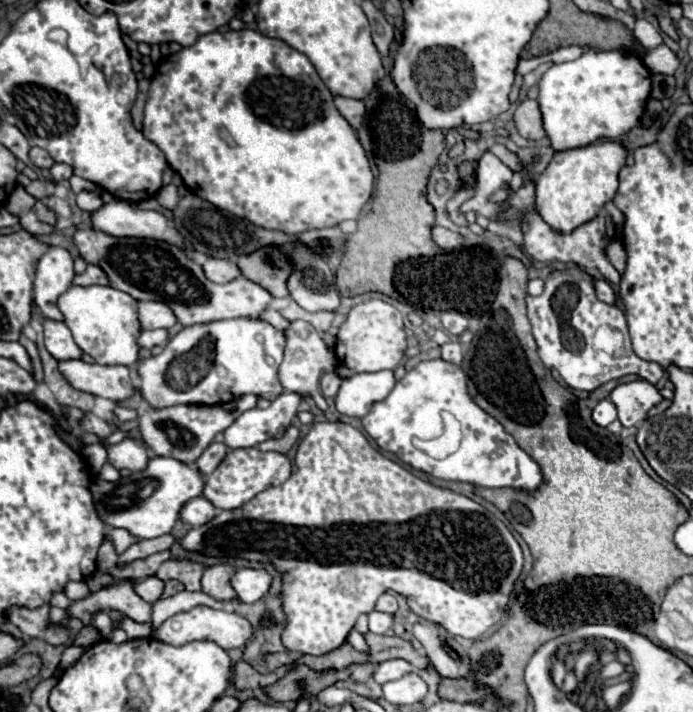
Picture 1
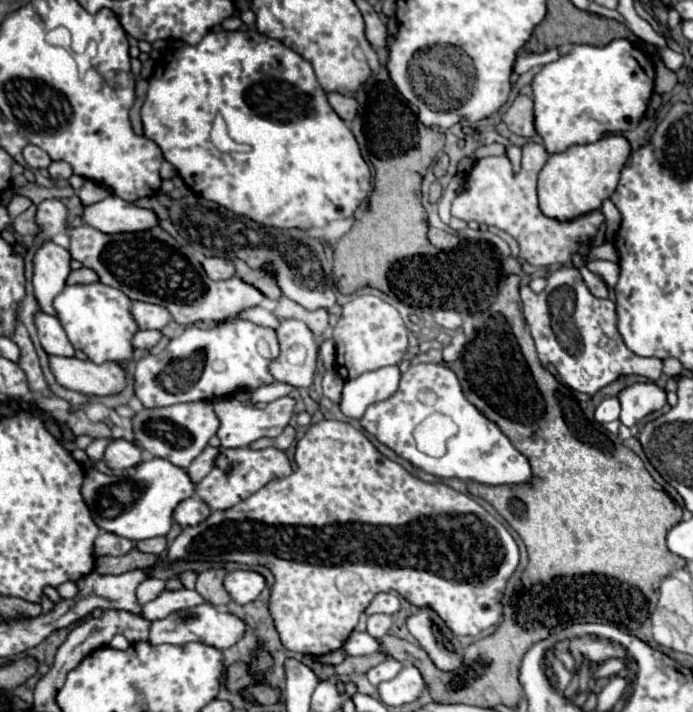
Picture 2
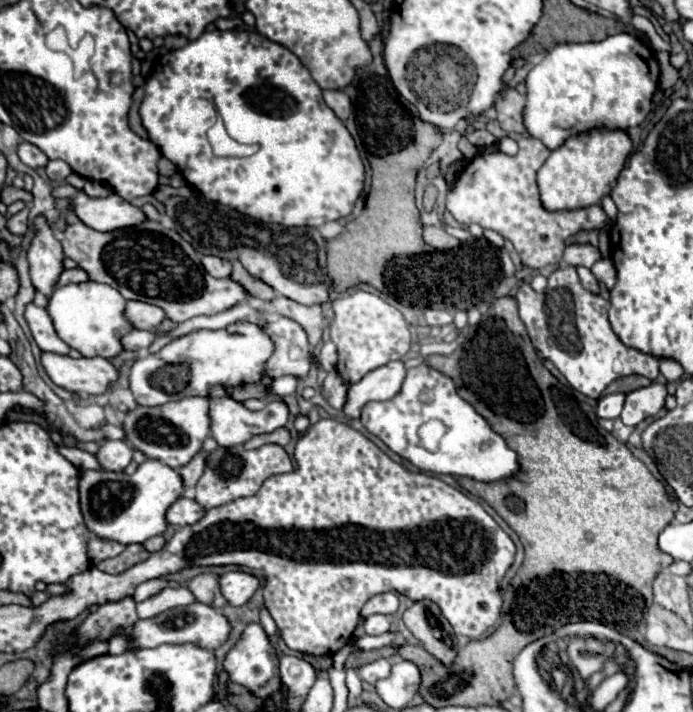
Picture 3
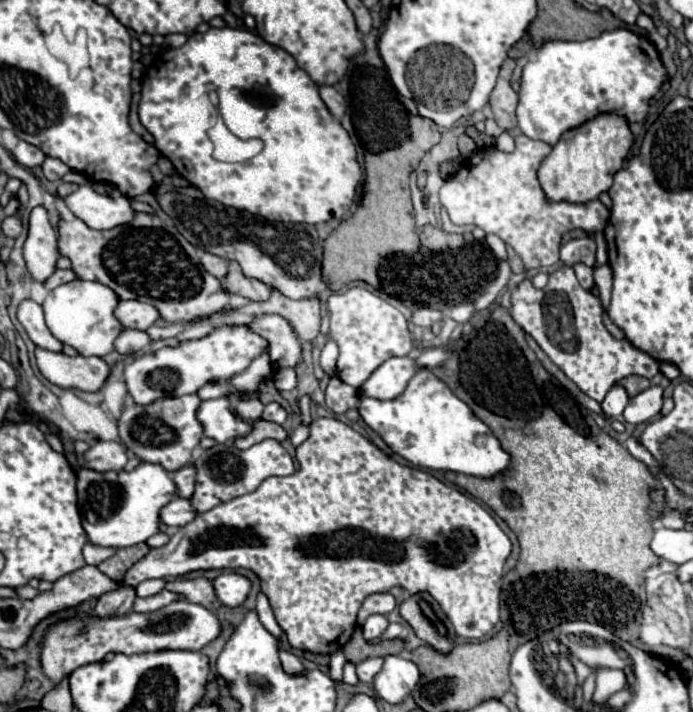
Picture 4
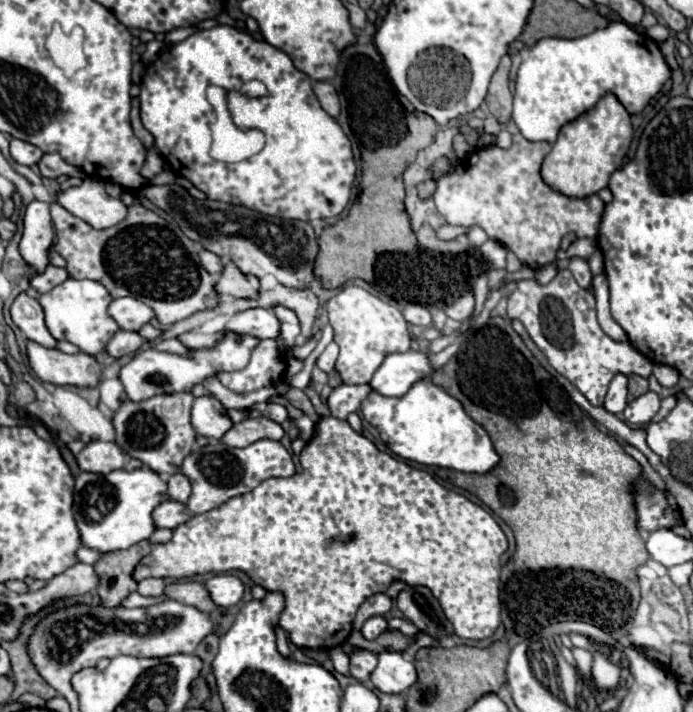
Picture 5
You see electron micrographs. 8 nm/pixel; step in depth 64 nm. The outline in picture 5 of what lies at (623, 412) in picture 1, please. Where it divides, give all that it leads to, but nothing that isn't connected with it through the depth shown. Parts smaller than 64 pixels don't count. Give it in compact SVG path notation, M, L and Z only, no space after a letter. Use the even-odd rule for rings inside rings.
M646 392L632 400L624 410L624 420L630 424L648 424L660 408L660 398L654 392Z

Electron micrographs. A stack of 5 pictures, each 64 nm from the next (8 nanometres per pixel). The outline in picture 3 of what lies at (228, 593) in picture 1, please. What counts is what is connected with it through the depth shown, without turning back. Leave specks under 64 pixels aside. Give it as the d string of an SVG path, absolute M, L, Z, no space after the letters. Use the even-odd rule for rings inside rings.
M200 574L196 578L192 578L190 582L186 582L186 588L194 594L194 598L202 604L208 604L216 610L220 610L226 600L220 592L220 586L218 586L218 576L216 574Z

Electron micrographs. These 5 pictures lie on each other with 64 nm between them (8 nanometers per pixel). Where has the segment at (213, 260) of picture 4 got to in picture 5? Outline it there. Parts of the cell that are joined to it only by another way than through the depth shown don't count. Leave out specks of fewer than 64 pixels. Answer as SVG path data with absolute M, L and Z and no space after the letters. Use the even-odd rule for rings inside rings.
M200 250L200 262L202 262L202 266L204 266L212 276L218 276L218 274L222 272L222 268L224 268L222 258L216 256L216 254L212 254L212 252L208 252L208 250Z

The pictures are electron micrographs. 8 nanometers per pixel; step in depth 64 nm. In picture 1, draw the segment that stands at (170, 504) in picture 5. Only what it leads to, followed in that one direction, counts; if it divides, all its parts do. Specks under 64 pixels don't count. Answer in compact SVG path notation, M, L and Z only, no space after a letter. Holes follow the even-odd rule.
M204 496L188 500L180 510L180 520L190 524L192 528L210 522L214 516L216 516L216 508Z

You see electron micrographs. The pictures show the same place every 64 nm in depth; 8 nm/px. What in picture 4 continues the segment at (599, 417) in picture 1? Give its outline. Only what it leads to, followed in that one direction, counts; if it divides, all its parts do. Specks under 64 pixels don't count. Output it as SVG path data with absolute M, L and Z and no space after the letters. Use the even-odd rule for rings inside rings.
M614 384L608 390L608 394L606 394L606 398L604 398L604 402L600 406L602 406L602 410L604 410L604 414L608 418L620 418L626 404L628 404L628 394L626 394L624 386Z

